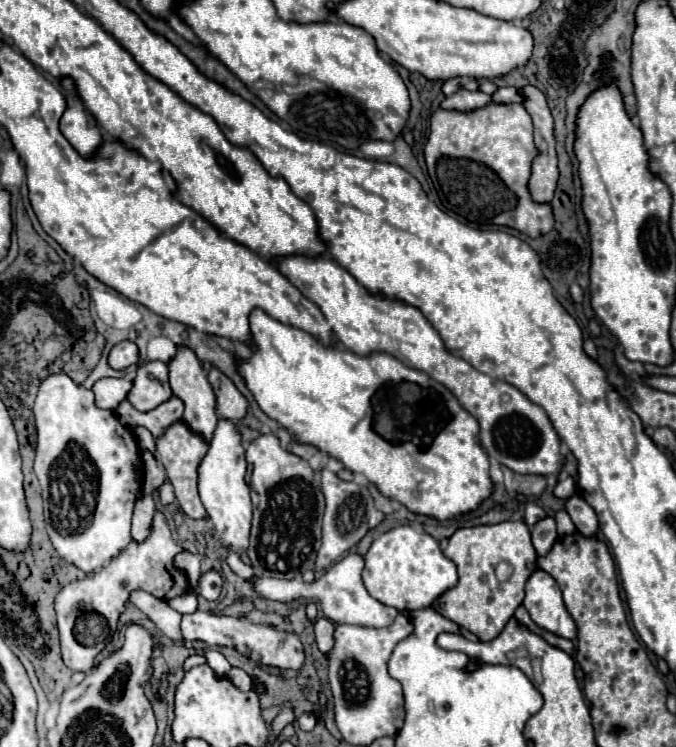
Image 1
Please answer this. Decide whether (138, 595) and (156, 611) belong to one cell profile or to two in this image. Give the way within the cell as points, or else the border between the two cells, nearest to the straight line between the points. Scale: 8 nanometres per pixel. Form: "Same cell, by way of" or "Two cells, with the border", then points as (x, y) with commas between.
Same cell, by way of (146, 606)

